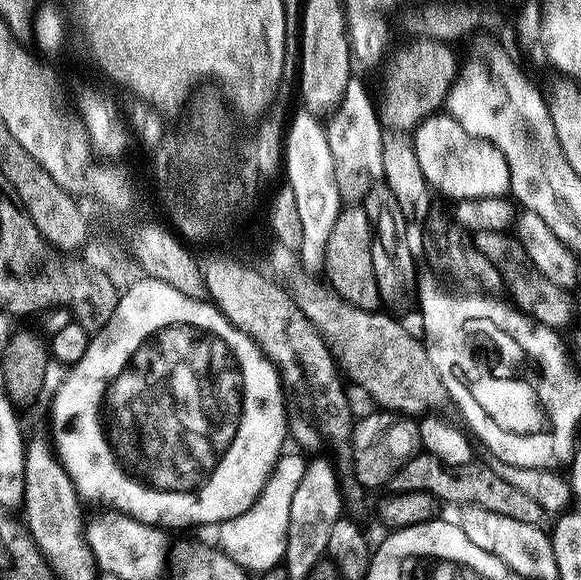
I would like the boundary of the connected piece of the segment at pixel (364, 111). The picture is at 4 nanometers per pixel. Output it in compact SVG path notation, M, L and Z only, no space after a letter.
M352 77L346 85L339 107L327 120L326 130L330 157L334 159L334 185L338 187L341 204L363 204L363 199L384 182L382 161L386 131L379 123L373 100L372 103L368 100L358 78Z

